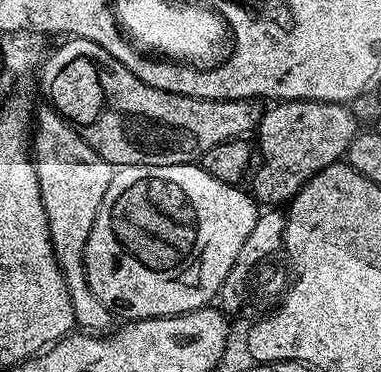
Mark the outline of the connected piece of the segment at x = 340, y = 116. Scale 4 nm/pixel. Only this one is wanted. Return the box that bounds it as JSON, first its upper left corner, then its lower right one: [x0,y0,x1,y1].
[249,100,357,208]

